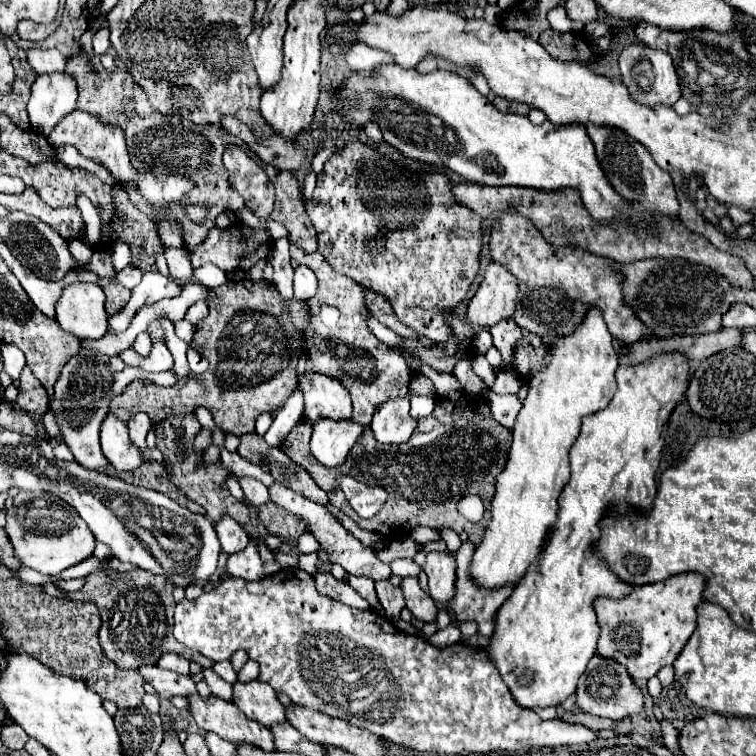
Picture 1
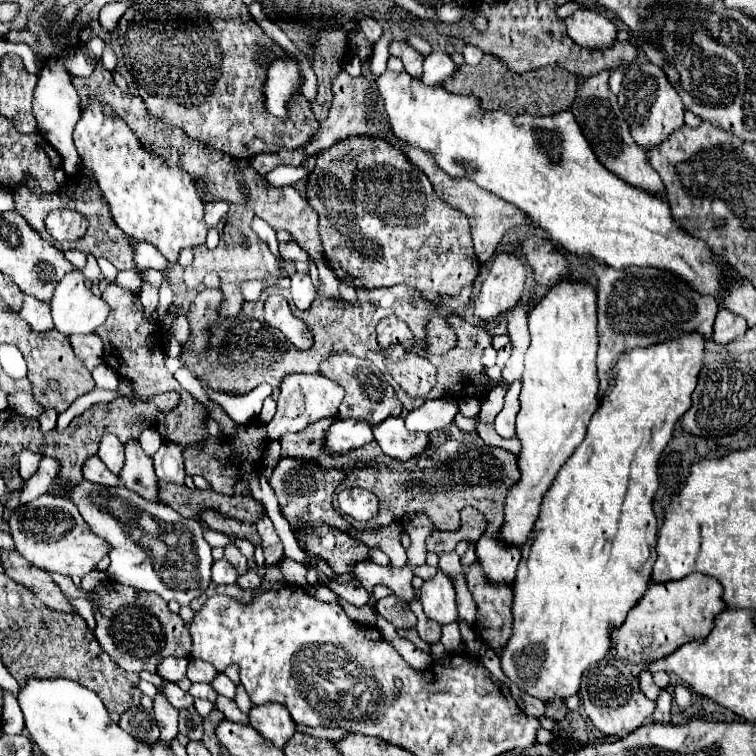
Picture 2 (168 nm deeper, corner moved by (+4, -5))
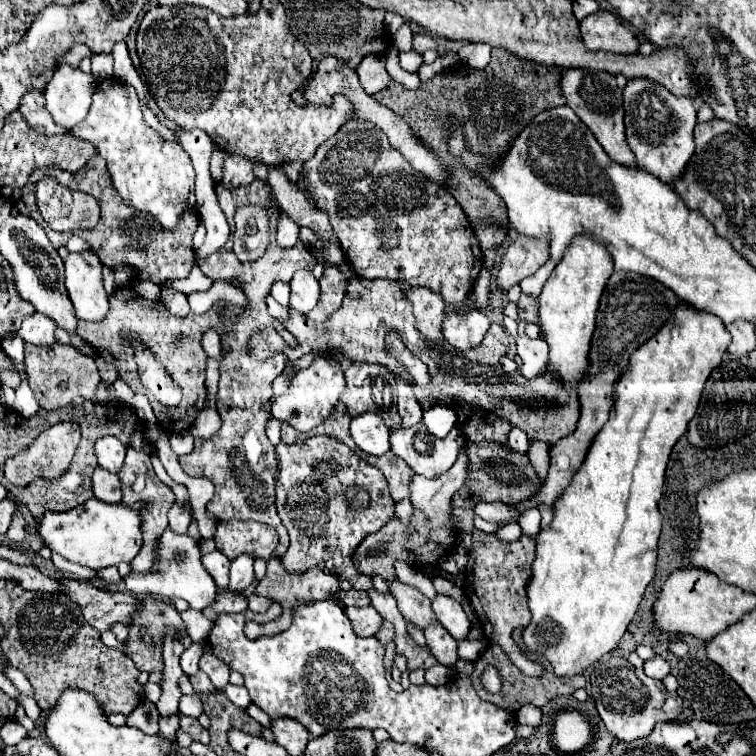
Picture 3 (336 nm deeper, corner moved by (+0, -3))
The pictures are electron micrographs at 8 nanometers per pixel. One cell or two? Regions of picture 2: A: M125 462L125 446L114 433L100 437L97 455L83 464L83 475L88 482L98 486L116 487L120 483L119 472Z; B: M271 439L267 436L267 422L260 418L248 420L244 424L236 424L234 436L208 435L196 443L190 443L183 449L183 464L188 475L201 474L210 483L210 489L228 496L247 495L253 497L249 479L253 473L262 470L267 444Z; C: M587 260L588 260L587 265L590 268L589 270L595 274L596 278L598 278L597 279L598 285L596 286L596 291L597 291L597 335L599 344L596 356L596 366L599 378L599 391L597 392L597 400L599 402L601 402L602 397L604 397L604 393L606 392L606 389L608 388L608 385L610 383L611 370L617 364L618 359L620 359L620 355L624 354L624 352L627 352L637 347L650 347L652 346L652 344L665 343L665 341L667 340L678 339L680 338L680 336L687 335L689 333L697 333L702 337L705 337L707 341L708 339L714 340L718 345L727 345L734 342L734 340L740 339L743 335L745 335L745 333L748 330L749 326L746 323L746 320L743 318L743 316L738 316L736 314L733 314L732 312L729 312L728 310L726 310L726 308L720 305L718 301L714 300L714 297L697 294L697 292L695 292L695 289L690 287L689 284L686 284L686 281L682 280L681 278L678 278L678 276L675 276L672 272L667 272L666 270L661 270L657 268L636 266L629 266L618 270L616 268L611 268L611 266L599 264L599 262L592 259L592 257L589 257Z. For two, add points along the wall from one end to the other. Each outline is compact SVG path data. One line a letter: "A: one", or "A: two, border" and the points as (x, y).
A: two, border (97, 455), (112, 472), (118, 475)
B: one
C: two, border (721, 305), (711, 323), (711, 338)

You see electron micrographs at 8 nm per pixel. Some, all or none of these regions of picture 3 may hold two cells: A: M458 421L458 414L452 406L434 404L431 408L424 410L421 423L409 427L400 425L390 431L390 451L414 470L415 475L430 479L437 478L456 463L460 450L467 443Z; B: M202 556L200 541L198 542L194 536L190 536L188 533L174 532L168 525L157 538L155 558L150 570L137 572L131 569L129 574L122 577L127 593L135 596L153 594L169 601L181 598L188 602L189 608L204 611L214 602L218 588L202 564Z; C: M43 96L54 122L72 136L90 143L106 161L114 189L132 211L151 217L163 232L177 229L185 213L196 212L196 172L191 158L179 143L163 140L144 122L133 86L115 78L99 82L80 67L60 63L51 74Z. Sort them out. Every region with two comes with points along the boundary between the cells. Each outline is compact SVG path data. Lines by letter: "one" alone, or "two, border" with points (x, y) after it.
A: two, border (421, 422), (428, 431), (438, 437), (445, 436), (457, 423)
B: one
C: two, border (100, 82), (91, 96), (91, 102), (85, 116), (67, 131)

